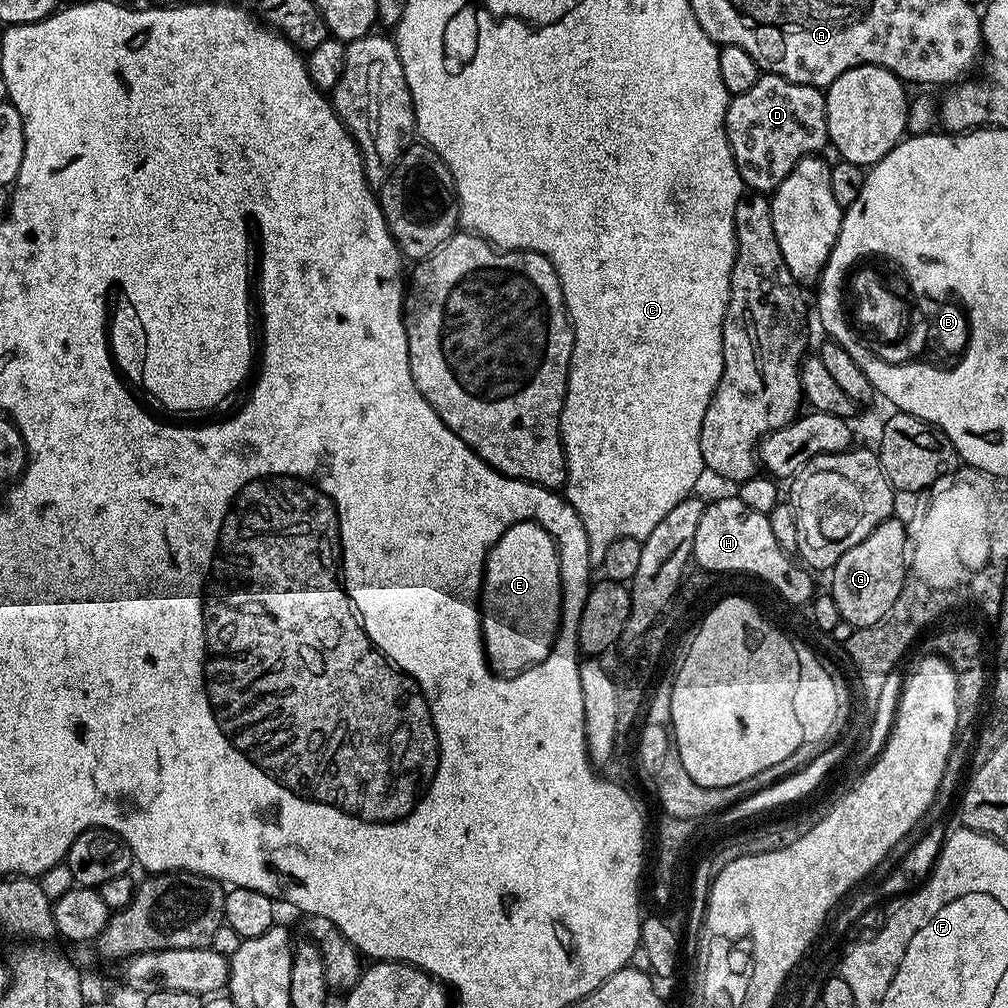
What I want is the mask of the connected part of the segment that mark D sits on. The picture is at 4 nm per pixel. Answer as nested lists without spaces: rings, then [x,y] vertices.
[[[762,74],[746,94],[729,99],[724,125],[745,189],[771,194],[802,158],[823,153],[823,148],[829,147],[824,98],[821,89],[809,84]]]

